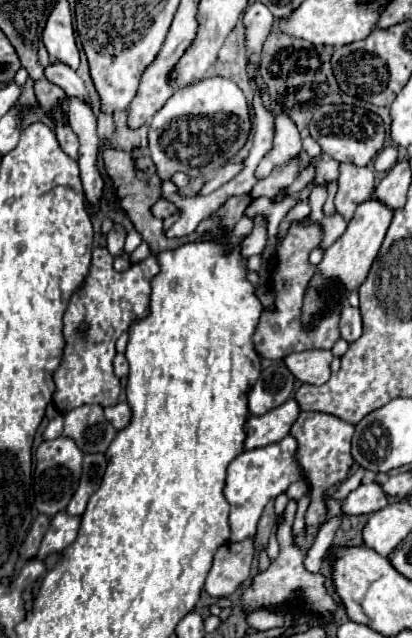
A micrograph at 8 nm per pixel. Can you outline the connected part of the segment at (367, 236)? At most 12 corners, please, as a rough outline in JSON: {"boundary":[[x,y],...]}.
{"boundary":[[375,196],[357,206],[345,234],[317,264],[303,324],[327,304],[327,282],[363,284],[391,224]]}

